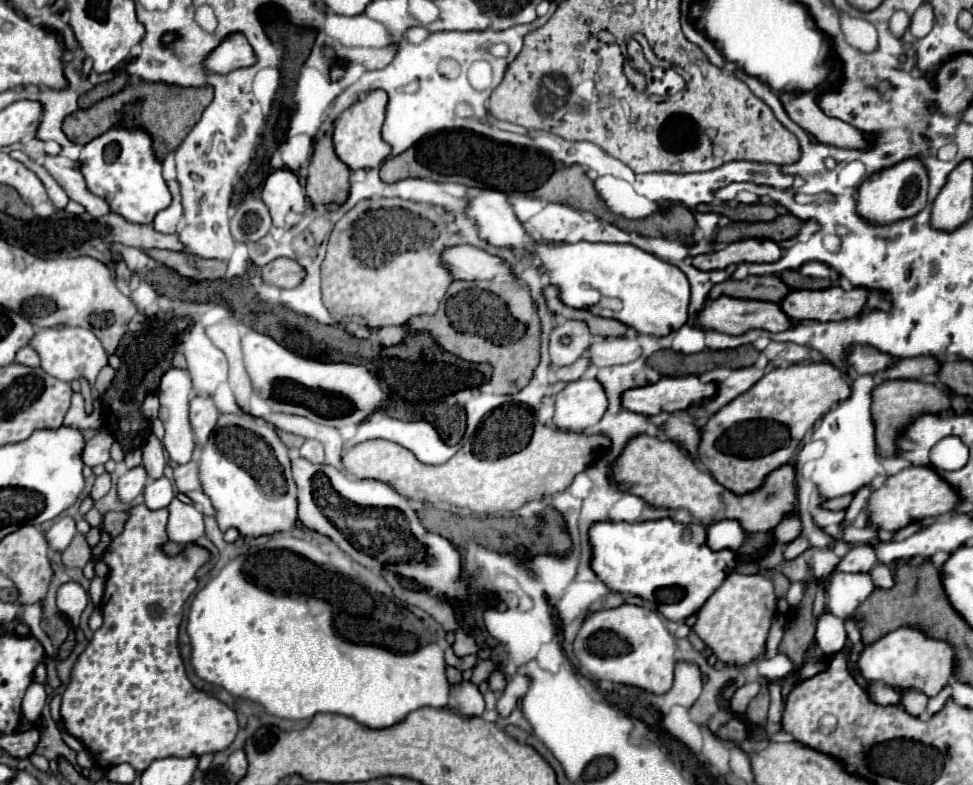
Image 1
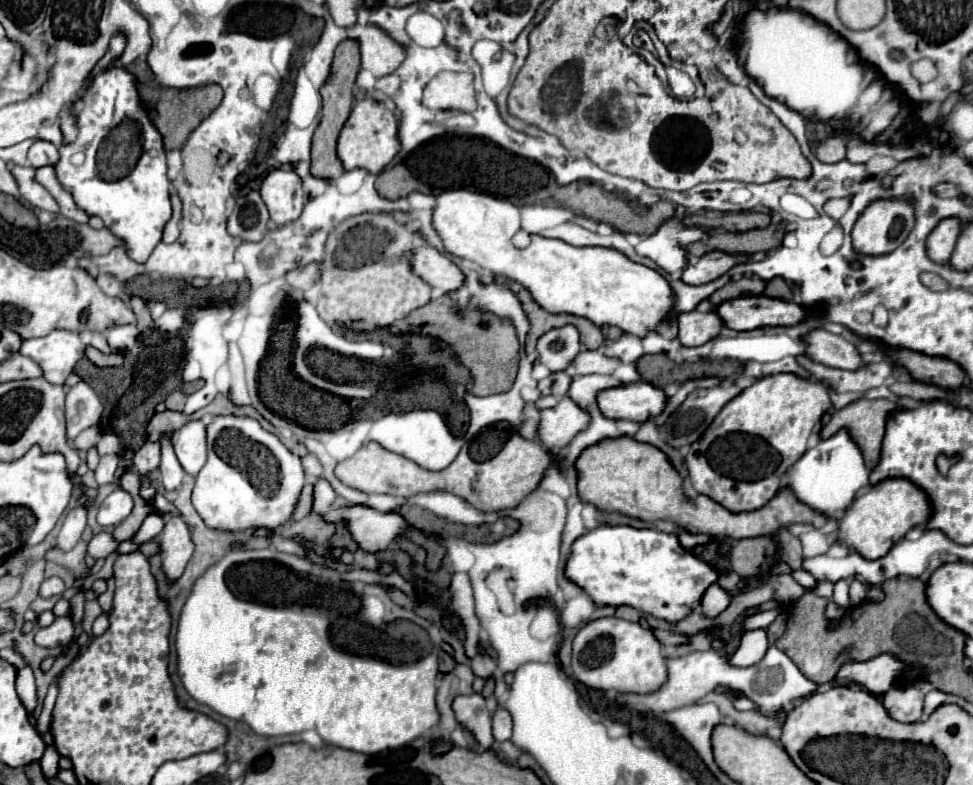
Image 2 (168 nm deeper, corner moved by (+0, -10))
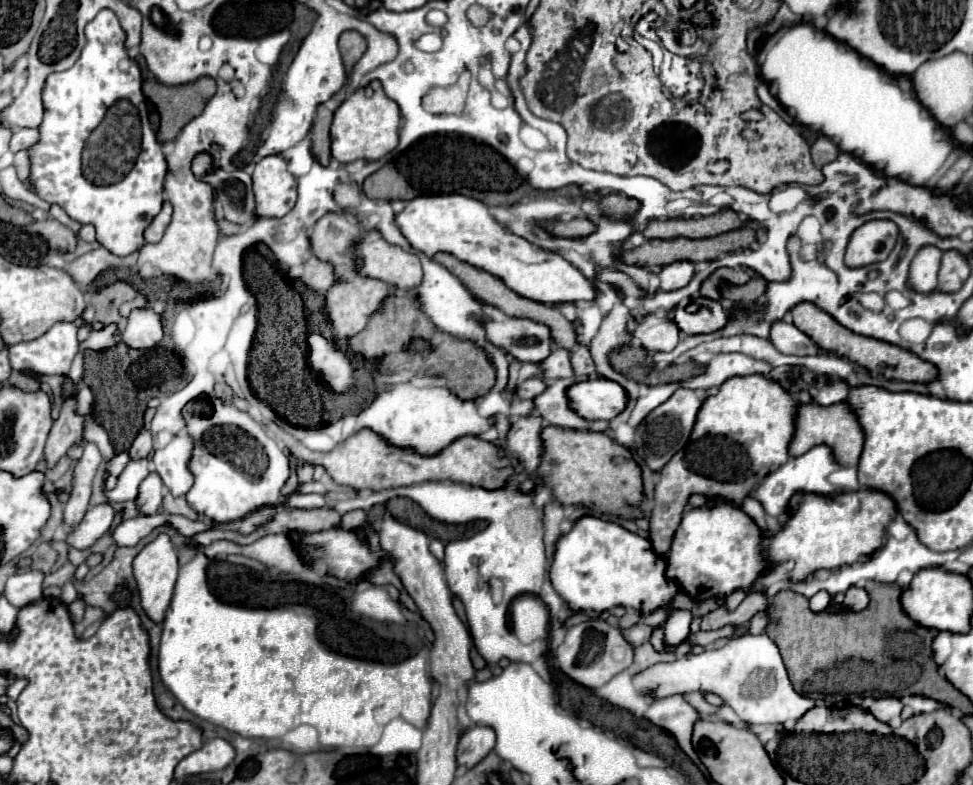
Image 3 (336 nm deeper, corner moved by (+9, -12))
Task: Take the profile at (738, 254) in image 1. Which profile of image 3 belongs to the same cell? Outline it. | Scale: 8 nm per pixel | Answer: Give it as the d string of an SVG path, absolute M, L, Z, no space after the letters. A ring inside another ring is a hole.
M674 262L664 266L660 272L660 288L662 290L678 290L690 282L694 276L694 264L692 262Z

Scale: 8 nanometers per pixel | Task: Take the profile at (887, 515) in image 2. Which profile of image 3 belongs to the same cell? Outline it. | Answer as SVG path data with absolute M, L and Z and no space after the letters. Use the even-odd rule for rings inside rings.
M856 490L856 492L844 492L834 496L820 496L820 494L796 494L790 502L790 520L778 532L774 538L762 538L760 528L754 524L754 520L744 514L734 504L716 504L716 506L702 506L688 514L684 514L670 552L668 552L668 570L666 576L674 578L682 584L682 590L694 600L706 600L714 598L718 594L726 596L734 592L736 588L748 590L756 578L760 578L760 570L764 566L774 568L778 562L794 560L796 568L790 572L792 580L804 580L808 574L820 570L820 568L838 568L840 564L854 564L854 562L866 562L872 558L872 554L882 546L882 538L886 534L886 528L896 518L898 510L894 510L894 502L890 502L888 494L882 494L880 490Z

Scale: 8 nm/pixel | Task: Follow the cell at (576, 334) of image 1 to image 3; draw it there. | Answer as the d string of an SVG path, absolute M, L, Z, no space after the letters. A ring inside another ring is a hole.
M492 318L486 322L486 336L494 346L510 352L520 362L542 362L554 350L550 328L522 318Z

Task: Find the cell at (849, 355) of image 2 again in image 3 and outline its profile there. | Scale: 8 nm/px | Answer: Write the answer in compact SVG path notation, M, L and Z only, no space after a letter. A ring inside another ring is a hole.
M784 320L774 322L772 332L770 332L770 342L782 354L810 356L810 354L820 354L822 352L818 348L818 344L808 334L802 334L802 330L798 330L792 322L784 322Z

